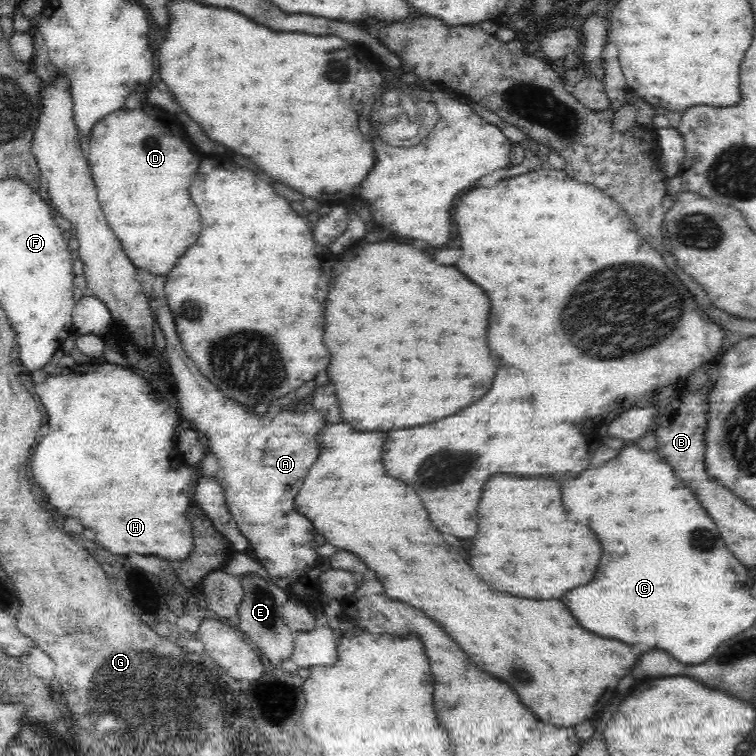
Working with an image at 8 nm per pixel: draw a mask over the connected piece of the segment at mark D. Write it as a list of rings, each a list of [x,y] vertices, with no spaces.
[[[143,105],[135,109],[124,106],[98,120],[87,138],[88,164],[98,189],[98,200],[108,219],[108,224],[114,230],[115,236],[122,241],[124,251],[136,268],[156,276],[167,276],[170,268],[174,268],[174,264],[190,248],[190,244],[196,242],[202,230],[200,214],[188,194],[190,180],[198,168],[198,158],[190,150],[190,144],[182,138],[184,130],[174,120],[176,120],[174,116],[166,116],[156,108],[150,108],[148,112]]]

